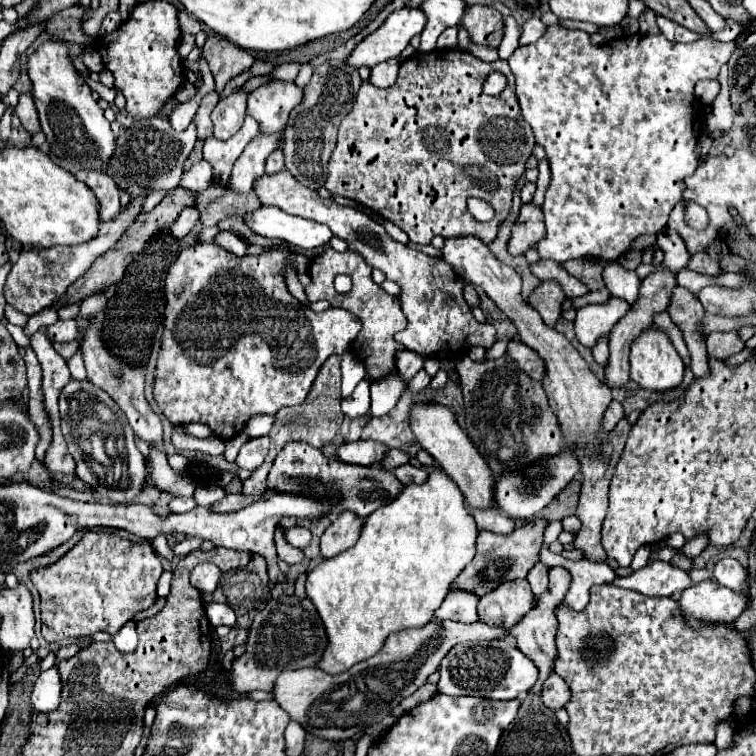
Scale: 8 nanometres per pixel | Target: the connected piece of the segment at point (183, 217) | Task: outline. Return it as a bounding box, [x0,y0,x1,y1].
[172,205,200,239]

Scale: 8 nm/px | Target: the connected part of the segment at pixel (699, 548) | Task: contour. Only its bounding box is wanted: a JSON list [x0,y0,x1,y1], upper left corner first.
[682,533,708,557]

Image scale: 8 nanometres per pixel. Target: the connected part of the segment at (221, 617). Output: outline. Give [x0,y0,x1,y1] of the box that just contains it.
[206,603,236,627]

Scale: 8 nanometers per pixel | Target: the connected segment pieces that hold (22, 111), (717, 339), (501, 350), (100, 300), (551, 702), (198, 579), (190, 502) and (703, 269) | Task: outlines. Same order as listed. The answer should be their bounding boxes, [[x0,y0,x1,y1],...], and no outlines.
[[14,91,40,133],[708,331,744,361],[486,339,510,361],[78,293,108,319],[542,673,570,711],[190,563,220,593],[170,497,196,513],[686,252,721,275]]

